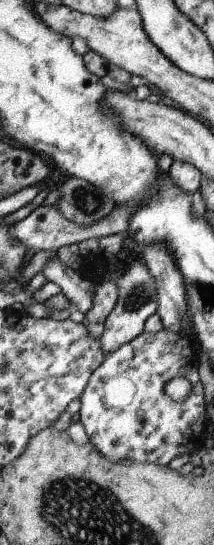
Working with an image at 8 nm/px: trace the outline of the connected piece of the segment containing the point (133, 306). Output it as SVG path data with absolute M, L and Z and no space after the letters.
M131 260L129 263L118 264L112 271L106 271L102 281L115 282L117 300L109 316L105 318L103 332L99 337L99 346L103 356L115 352L122 344L129 342L144 330L147 318L156 312L157 294L155 278L149 274L147 266L142 261Z

